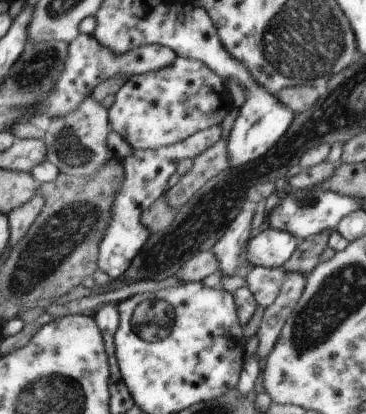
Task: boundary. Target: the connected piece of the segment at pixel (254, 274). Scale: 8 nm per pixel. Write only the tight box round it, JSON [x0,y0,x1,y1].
[244,266,285,308]

